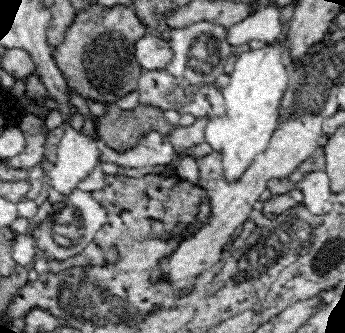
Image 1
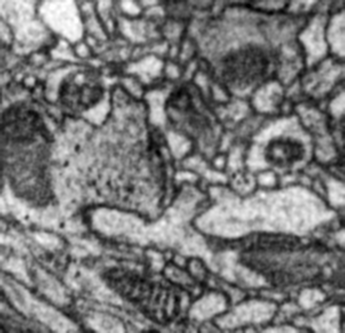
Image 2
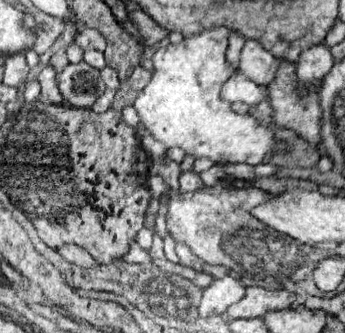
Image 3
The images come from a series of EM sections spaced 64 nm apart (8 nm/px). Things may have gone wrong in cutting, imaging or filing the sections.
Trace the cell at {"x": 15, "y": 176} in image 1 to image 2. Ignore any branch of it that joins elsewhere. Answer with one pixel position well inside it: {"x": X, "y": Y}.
{"x": 104, "y": 4}

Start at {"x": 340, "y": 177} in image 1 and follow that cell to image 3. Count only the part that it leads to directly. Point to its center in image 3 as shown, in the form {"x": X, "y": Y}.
{"x": 258, "y": 303}

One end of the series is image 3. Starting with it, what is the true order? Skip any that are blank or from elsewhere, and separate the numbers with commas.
3, 2, 1

